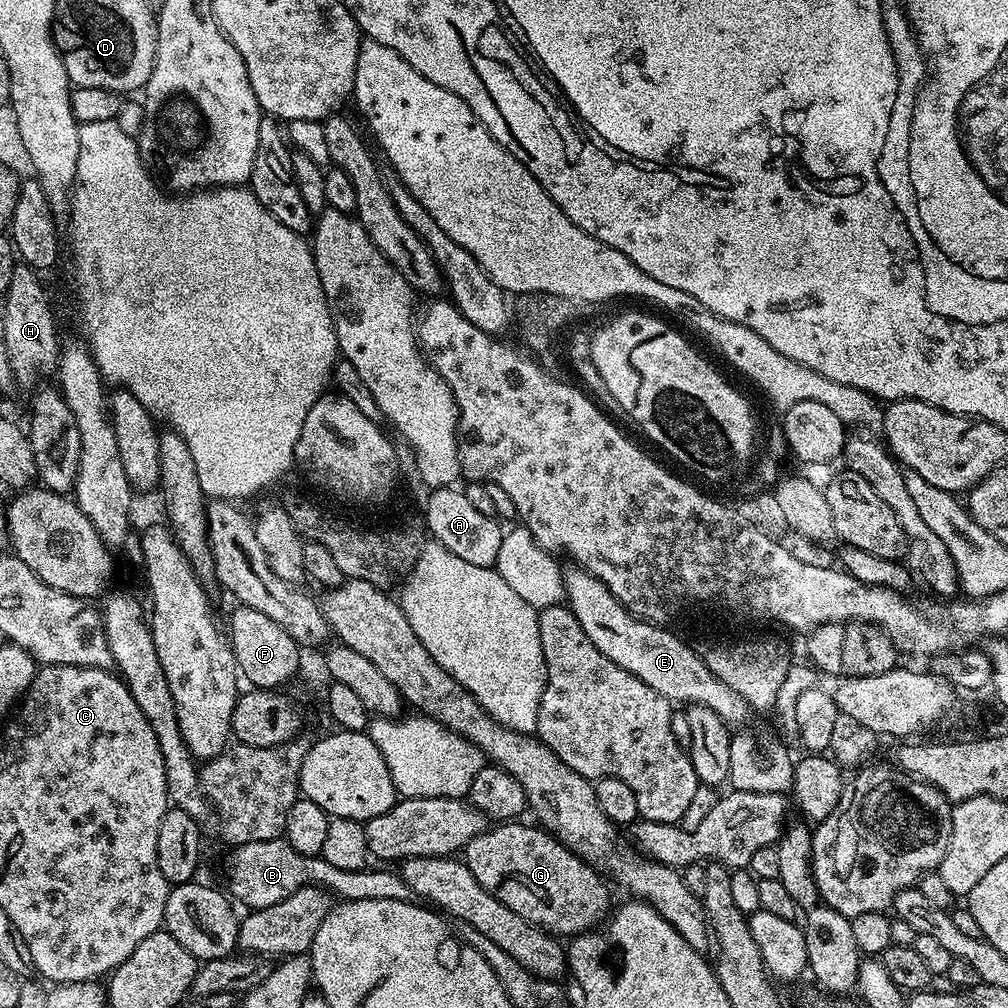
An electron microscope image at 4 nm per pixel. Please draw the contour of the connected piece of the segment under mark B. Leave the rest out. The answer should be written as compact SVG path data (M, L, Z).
M263 840L235 845L231 849L228 861L224 864L224 876L228 879L226 892L233 901L245 904L245 909L255 910L274 906L282 898L290 898L299 888L322 888L332 893L333 897L345 900L397 900L413 903L414 897L410 886L400 877L399 871L387 872L387 867L365 866L358 870L338 870L330 866L320 855L303 856L290 846L287 840Z

